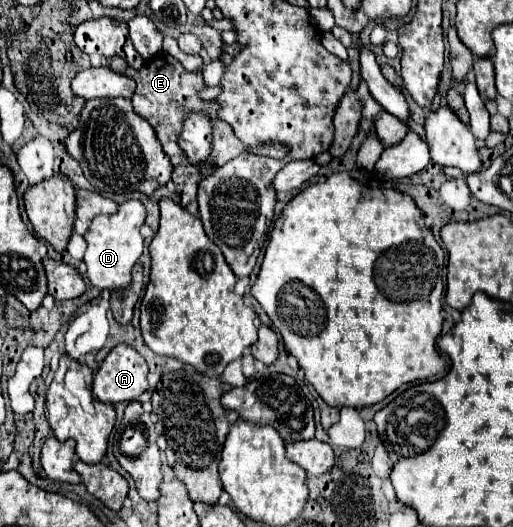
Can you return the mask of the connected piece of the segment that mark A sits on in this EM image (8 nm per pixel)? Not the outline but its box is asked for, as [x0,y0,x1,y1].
[92,345,148,403]

